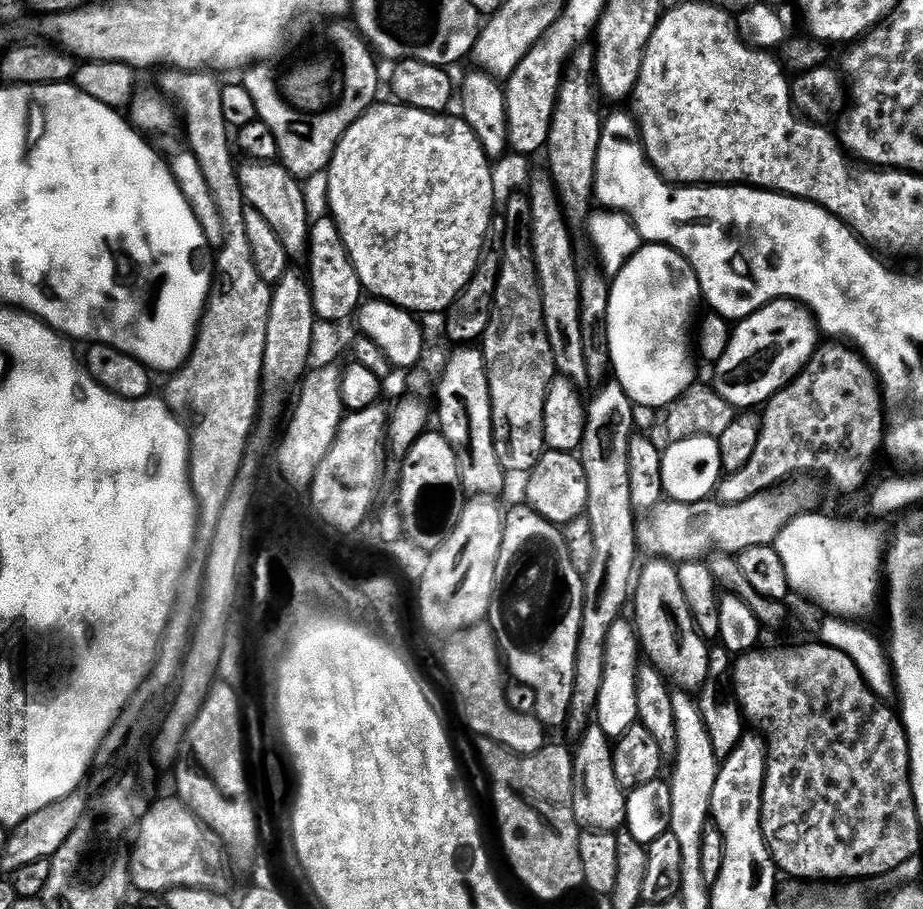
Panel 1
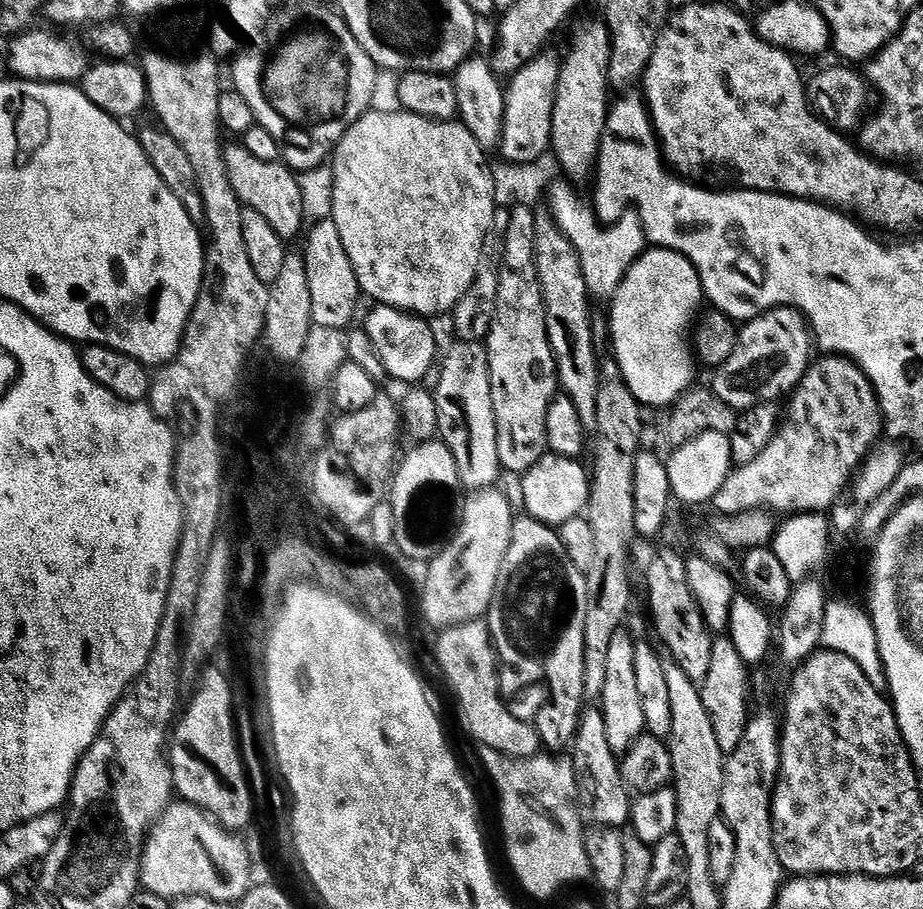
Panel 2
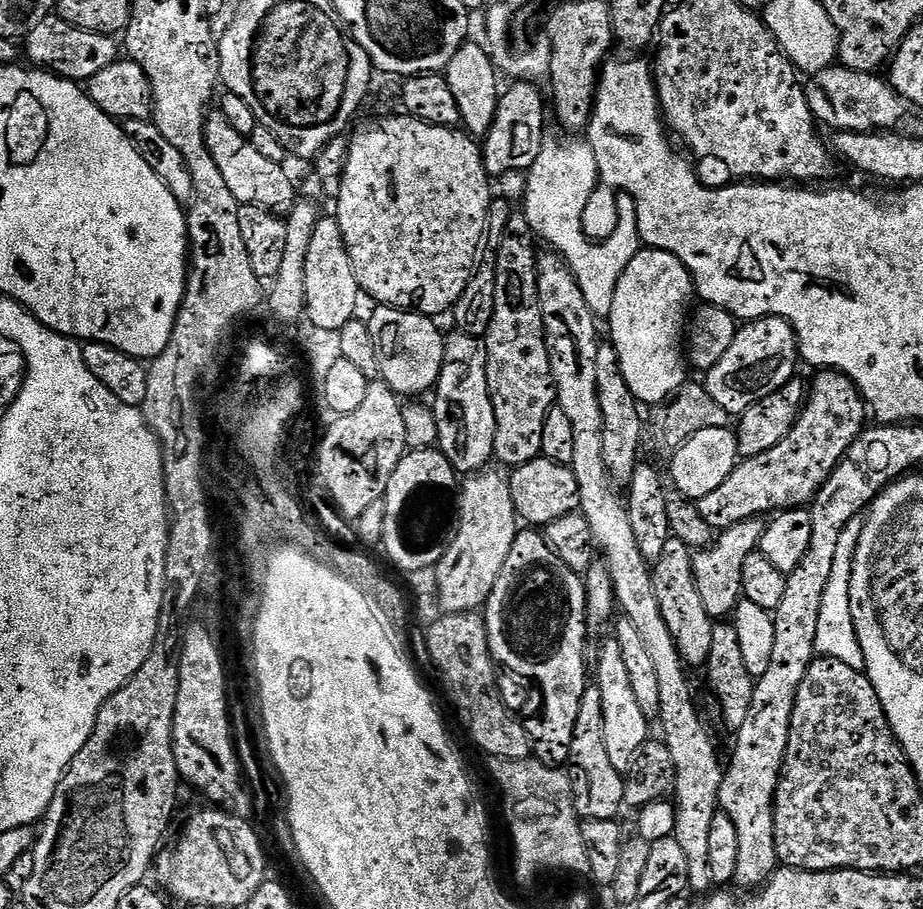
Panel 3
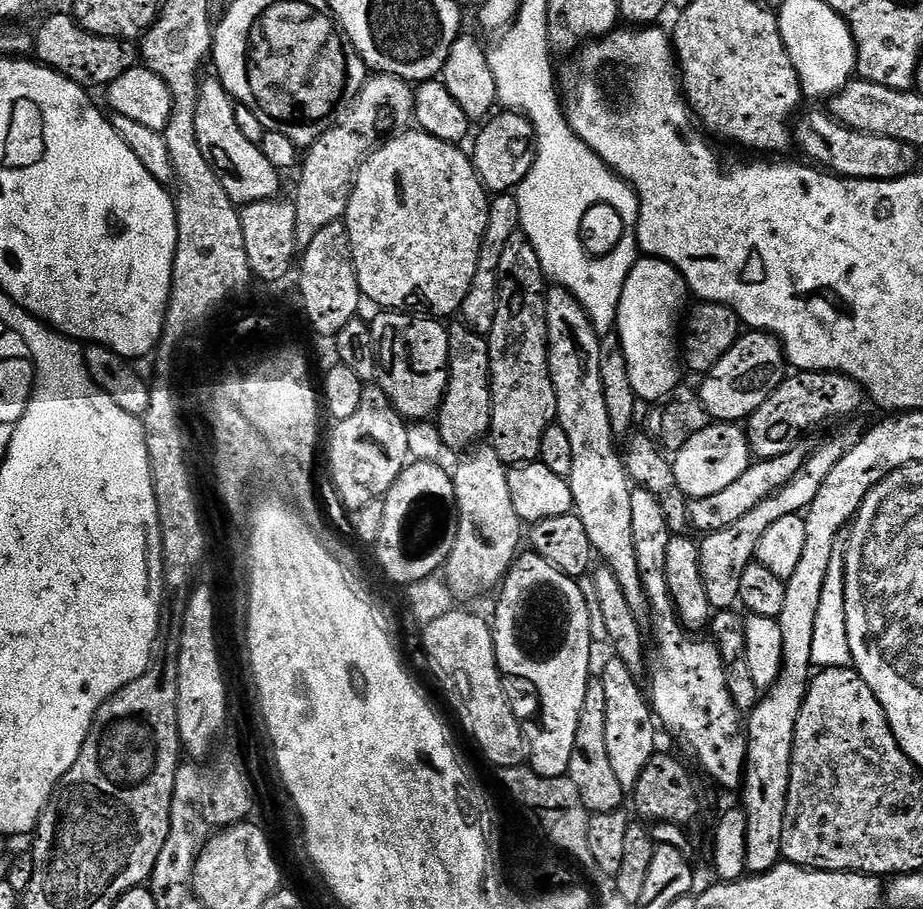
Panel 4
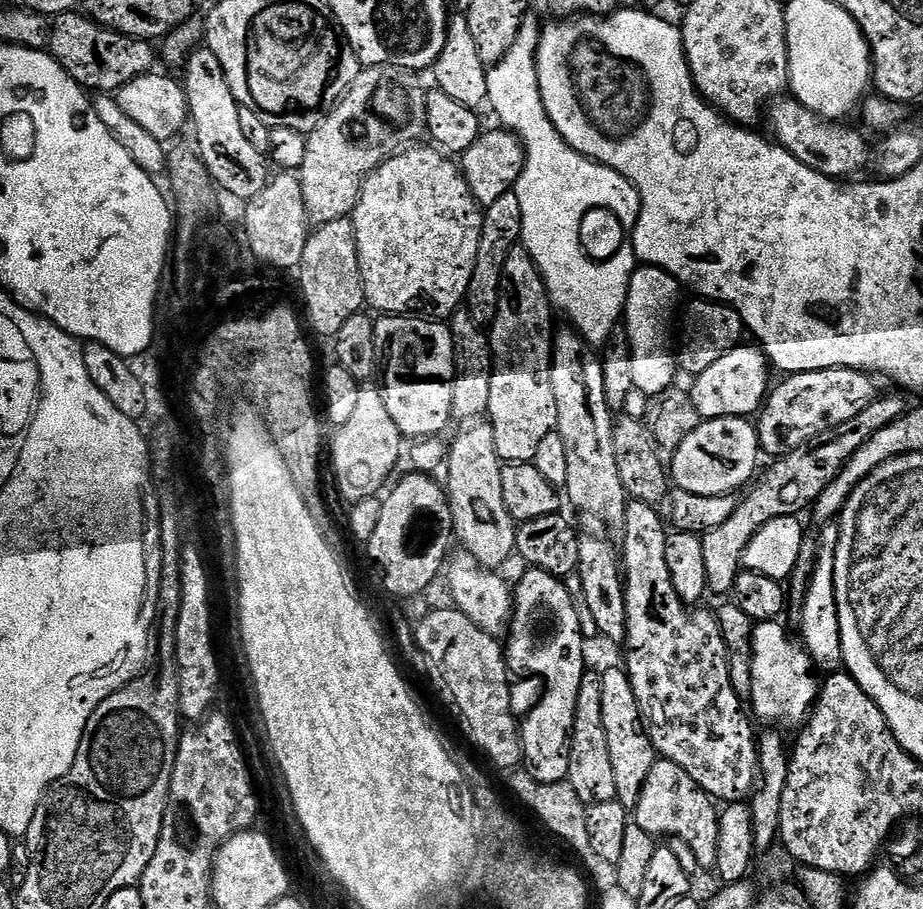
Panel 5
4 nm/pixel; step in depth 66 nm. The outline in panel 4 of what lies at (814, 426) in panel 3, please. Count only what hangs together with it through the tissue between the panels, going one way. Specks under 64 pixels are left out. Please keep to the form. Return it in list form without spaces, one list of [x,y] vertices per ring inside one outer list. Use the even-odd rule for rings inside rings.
[[[797,446],[773,460],[756,460],[749,463],[742,478],[738,478],[738,482],[730,482],[730,486],[726,486],[726,490],[718,490],[718,494],[706,494],[689,499],[688,519],[691,527],[693,529],[696,527],[700,534],[707,534],[726,530],[726,526],[734,526],[734,522],[738,522],[738,518],[750,514],[750,510],[754,510],[754,506],[758,506],[758,502],[762,502],[770,494],[774,494],[782,486],[786,486],[786,482],[790,482],[799,474],[806,459],[806,452],[803,452],[802,449],[803,447]]]

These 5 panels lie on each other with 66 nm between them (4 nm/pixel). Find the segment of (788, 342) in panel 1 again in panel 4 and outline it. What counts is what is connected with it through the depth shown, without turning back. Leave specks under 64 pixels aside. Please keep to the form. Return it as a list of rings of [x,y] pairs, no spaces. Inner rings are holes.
[[[748,330],[703,377],[704,385],[698,388],[700,400],[713,421],[744,422],[774,394],[774,390],[778,390],[785,375],[786,357],[779,340],[767,332]]]

